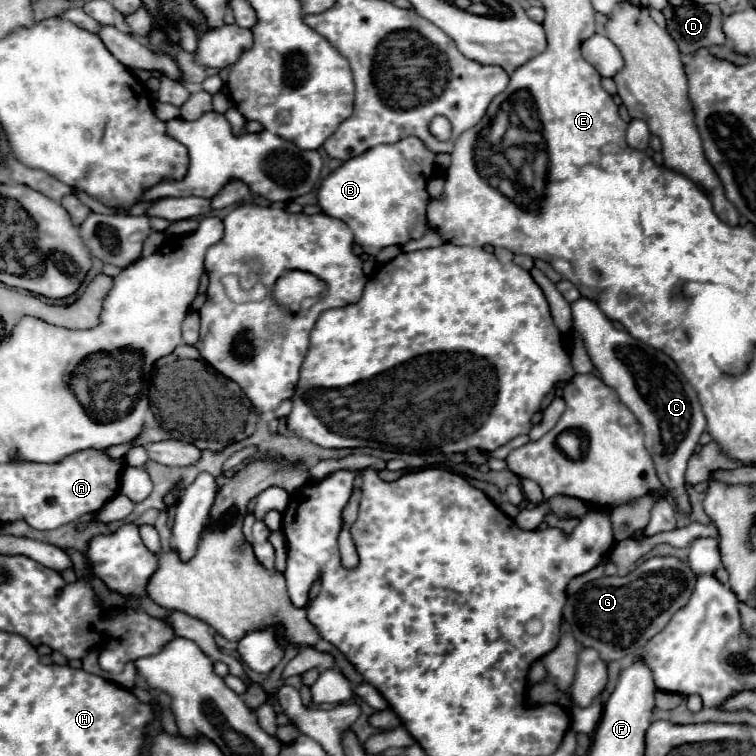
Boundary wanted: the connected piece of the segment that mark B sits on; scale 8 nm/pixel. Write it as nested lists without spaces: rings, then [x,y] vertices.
[[[404,137],[392,145],[378,145],[354,159],[348,159],[330,177],[326,177],[318,191],[318,203],[326,215],[344,221],[352,229],[354,241],[362,245],[368,255],[376,255],[388,245],[404,245],[412,239],[420,239],[426,233],[426,209],[432,199],[426,191],[426,183],[436,175],[436,171],[432,171],[434,167],[436,153],[430,151],[418,137]]]

